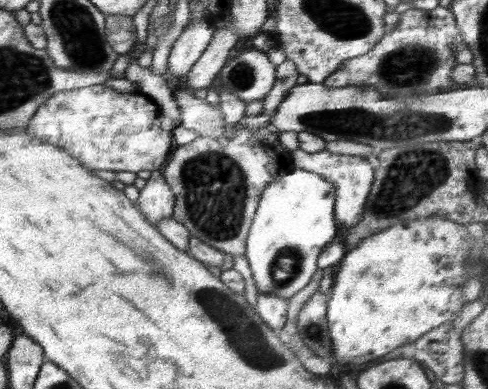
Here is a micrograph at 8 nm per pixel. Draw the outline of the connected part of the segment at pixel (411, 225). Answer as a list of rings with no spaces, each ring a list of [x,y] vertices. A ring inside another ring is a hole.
[[[432,214],[432,218],[397,221],[394,226],[370,235],[348,251],[333,277],[327,300],[328,329],[332,343],[336,345],[332,350],[333,365],[354,369],[364,363],[370,364],[370,361],[394,351],[396,347],[422,338],[428,330],[456,321],[464,309],[460,291],[466,283],[462,263],[468,253],[468,245],[470,239],[464,224]]]

